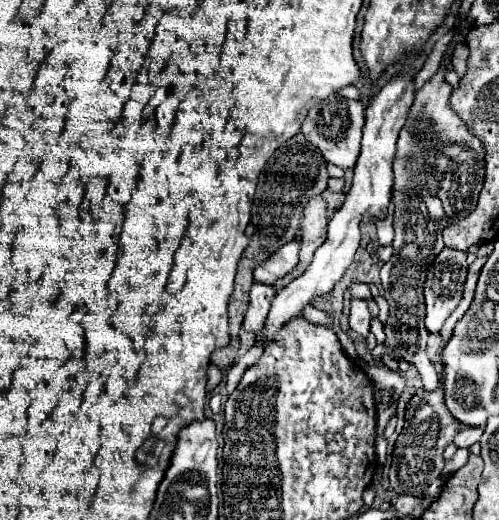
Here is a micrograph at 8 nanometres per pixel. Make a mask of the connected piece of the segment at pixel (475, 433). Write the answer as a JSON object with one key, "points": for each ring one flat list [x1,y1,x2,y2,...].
{"points":[[463,428,463,430,455,436,453,442,455,442,457,446,461,446,461,448,469,448,471,444,479,442,481,434,483,434,483,428]]}

